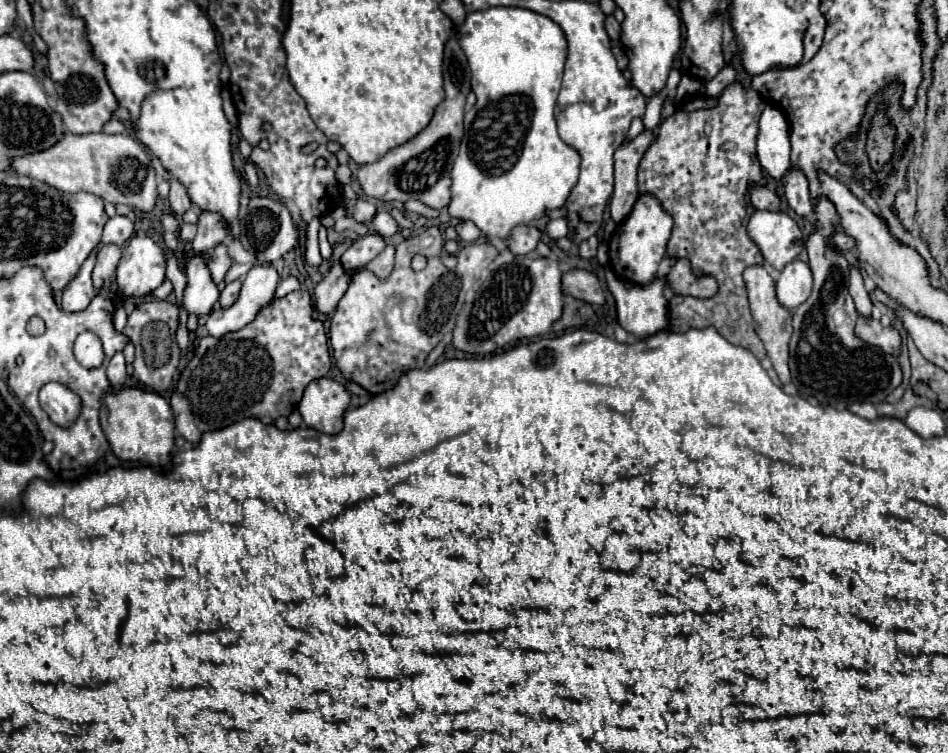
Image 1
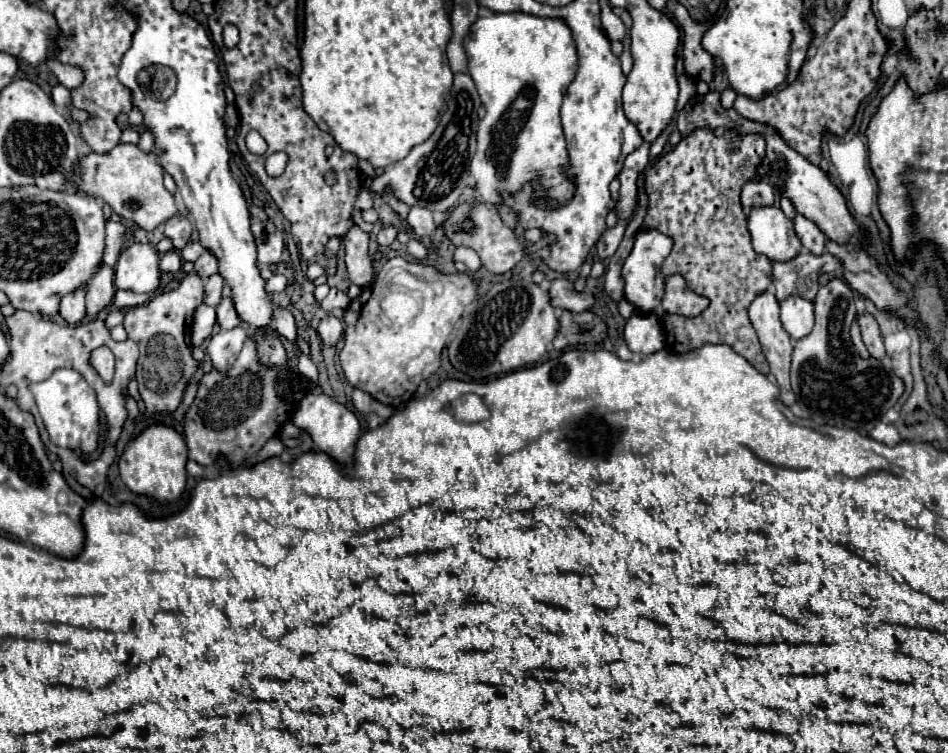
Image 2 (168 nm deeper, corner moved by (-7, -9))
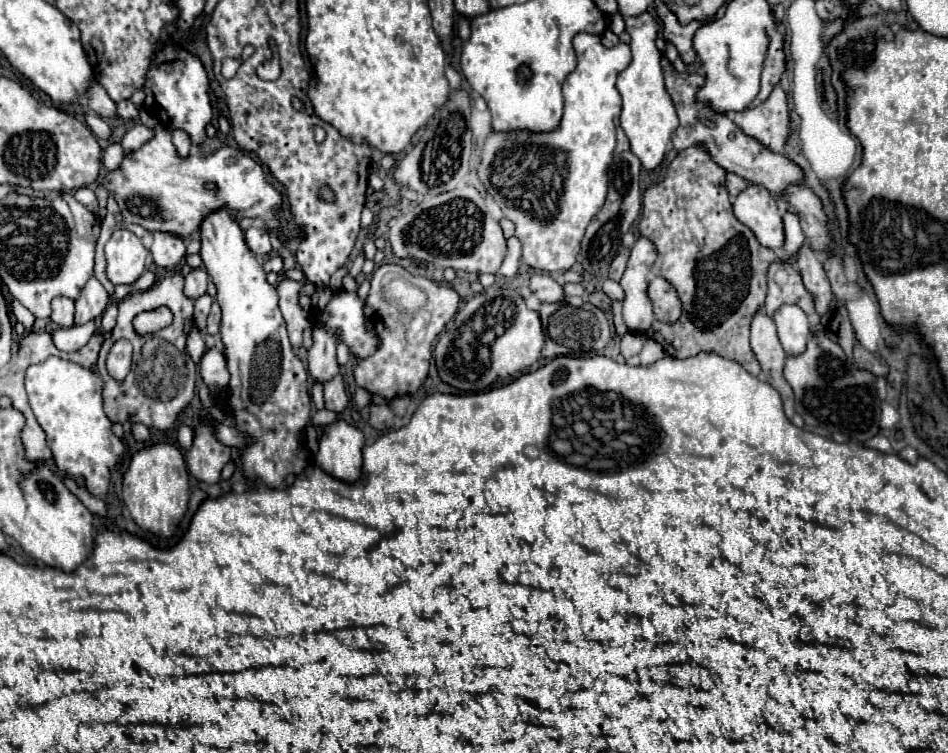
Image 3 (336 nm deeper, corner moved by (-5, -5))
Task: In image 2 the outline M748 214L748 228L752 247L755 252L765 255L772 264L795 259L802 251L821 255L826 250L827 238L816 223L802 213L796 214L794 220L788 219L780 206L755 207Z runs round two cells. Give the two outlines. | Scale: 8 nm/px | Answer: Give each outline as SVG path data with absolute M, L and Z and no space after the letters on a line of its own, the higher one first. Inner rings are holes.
M778 204L755 207L747 214L752 247L772 264L791 261L805 251L795 231L794 220L788 219Z
M799 213L794 217L794 227L805 251L811 252L813 255L821 255L825 252L828 240L816 223Z

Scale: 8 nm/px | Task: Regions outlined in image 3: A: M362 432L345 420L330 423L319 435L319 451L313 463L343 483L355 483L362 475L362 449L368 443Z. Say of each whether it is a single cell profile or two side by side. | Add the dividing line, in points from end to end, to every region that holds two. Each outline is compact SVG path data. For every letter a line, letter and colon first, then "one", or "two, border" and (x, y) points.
A: one

